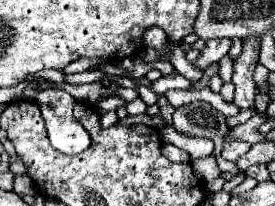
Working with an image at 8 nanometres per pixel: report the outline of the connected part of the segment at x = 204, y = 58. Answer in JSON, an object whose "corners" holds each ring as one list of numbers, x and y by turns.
{"corners":[[211,39,211,41,205,43,205,47,201,49,201,53,199,53,199,57,193,65,197,69,205,71,209,65,217,63,223,55,227,55,229,47,231,47,231,39]]}

